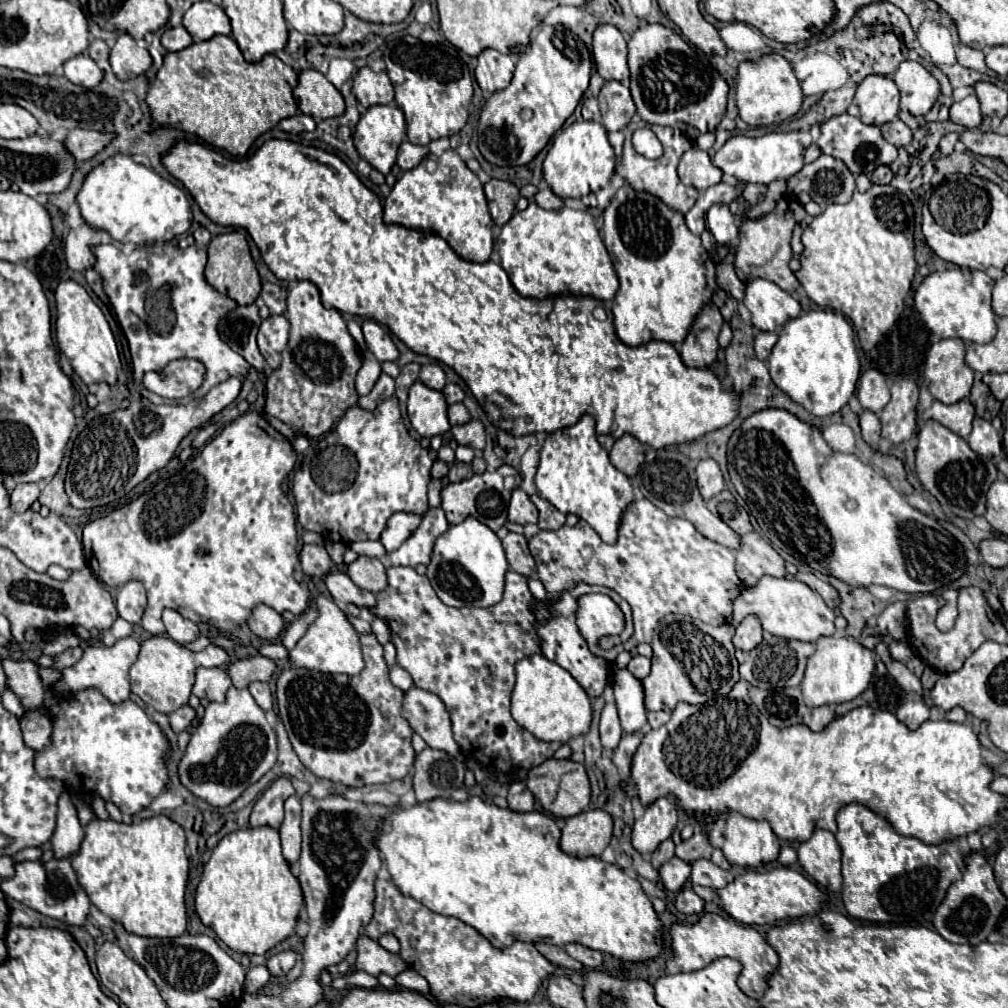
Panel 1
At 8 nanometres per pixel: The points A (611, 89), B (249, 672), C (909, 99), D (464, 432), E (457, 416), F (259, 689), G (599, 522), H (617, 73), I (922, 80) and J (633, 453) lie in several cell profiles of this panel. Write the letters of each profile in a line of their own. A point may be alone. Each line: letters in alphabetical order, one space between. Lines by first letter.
A
B
C I
D
E
F
G
H
J

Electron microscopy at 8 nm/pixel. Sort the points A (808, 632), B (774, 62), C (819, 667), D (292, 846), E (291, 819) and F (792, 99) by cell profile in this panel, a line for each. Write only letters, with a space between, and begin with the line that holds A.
A
B F
C
D E

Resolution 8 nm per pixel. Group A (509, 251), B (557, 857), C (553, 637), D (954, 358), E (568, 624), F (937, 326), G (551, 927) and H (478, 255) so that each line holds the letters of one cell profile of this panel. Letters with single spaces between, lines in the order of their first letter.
A
B G
C E
D
F
H

